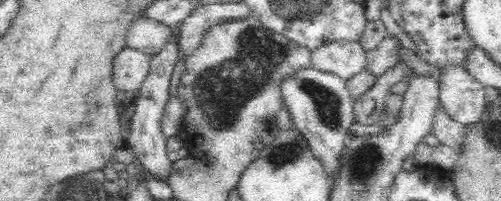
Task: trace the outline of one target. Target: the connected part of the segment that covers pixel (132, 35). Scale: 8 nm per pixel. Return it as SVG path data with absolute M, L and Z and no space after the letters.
M140 16L130 25L126 47L150 57L159 55L173 33L168 25L150 16Z

